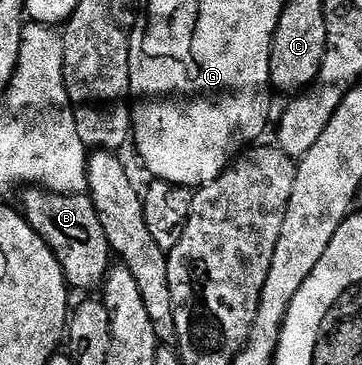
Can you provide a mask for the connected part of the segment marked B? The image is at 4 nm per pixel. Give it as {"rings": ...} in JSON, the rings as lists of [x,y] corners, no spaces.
{"rings":[[[40,187],[26,189],[29,190],[22,195],[20,205],[23,216],[44,239],[47,247],[51,247],[66,281],[74,290],[100,286],[111,268],[111,250],[92,197],[81,191],[50,191]]]}

